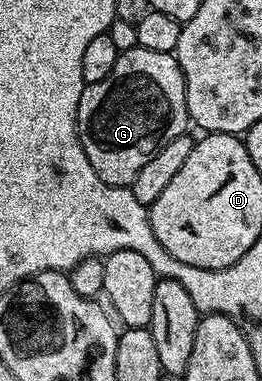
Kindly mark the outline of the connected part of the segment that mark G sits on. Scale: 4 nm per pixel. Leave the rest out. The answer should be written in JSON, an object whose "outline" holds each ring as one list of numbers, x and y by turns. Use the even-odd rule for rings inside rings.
{"outline":[[143,46,121,51,112,72,104,80,83,85,78,105,78,139,100,180,109,186,129,187,136,180,136,172,176,136,187,133,190,117,186,111,186,89,180,64,173,54,152,52]]}

